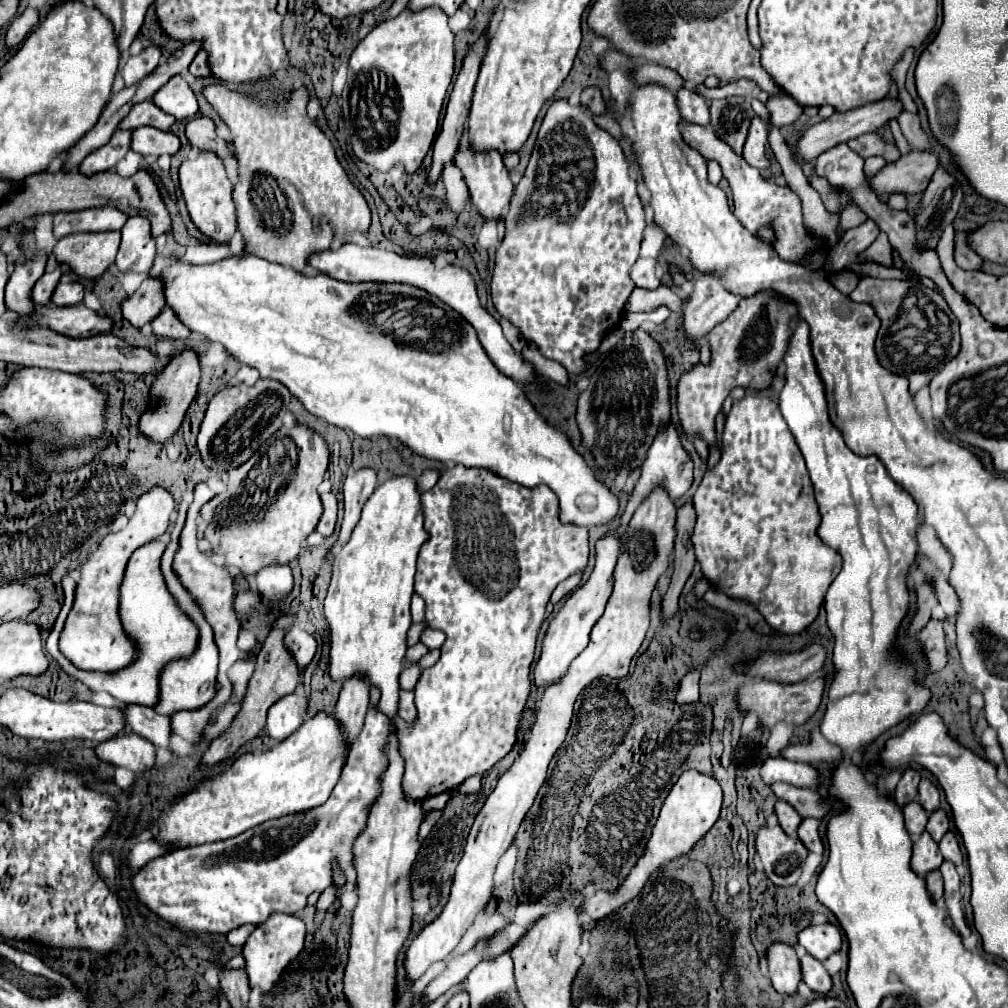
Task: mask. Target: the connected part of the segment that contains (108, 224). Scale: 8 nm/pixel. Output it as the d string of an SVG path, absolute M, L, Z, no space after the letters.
M106 205L106 207L92 207L84 211L70 211L70 213L56 213L54 217L54 237L60 239L68 233L80 231L104 231L104 229L122 229L128 215L120 209Z

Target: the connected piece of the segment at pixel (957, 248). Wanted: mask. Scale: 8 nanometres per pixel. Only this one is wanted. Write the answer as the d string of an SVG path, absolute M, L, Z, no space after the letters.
M964 231L954 233L954 259L956 259L956 265L962 269L980 269L982 267L982 259L976 253L972 253L972 249L968 249Z

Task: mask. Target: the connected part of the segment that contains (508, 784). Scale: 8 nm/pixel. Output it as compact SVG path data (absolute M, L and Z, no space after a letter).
M654 487L652 493L640 503L640 507L634 511L630 521L632 531L644 531L652 533L656 543L656 559L652 565L642 567L640 571L632 563L632 559L622 553L618 559L618 565L614 569L614 589L606 603L604 615L598 619L598 623L592 629L588 647L572 661L564 681L558 681L552 689L546 689L540 699L540 709L536 709L536 723L528 735L528 745L520 751L512 767L498 779L496 789L486 799L484 807L476 815L476 821L472 825L472 831L468 835L462 861L458 863L454 885L450 889L448 903L444 905L442 913L422 927L422 931L416 935L416 939L410 943L404 959L404 971L408 981L420 979L428 967L436 961L442 961L448 957L456 945L460 943L466 929L472 925L478 911L490 901L492 897L492 883L494 883L494 871L500 861L500 857L508 851L508 847L514 841L514 835L528 813L528 809L534 803L534 797L538 789L542 787L548 771L548 763L556 749L562 745L566 731L570 727L570 719L574 713L576 697L584 687L592 683L592 679L600 675L608 675L612 679L622 679L628 675L630 661L638 653L646 631L648 631L648 609L650 609L650 595L654 591L654 585L658 577L668 569L668 555L674 549L674 537L676 537L676 503L670 499L668 493L664 493L662 487Z

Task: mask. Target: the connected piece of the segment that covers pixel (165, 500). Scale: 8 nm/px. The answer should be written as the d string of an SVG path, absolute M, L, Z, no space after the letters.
M152 487L146 495L142 495L136 503L136 513L128 521L128 527L110 533L100 543L100 549L94 551L88 561L82 565L82 581L76 589L74 607L66 619L64 631L60 635L60 651L68 657L78 669L84 671L104 671L114 673L128 665L132 665L138 657L136 643L128 637L120 621L120 585L124 579L124 571L132 553L164 535L170 525L170 513L174 511L172 495L162 487Z

